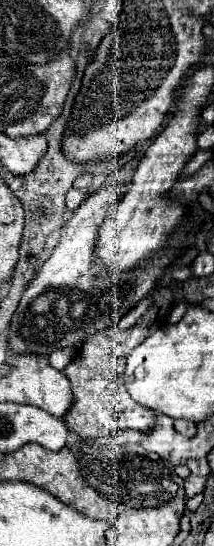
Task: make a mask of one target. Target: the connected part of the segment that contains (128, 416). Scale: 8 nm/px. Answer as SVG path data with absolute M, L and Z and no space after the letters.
M163 290L155 296L153 308L131 330L127 332L101 330L85 342L85 346L77 352L73 362L63 370L75 394L75 404L71 412L65 416L65 424L69 430L77 432L81 438L99 438L99 436L107 436L107 432L113 432L117 428L147 430L151 426L151 414L147 412L147 408L141 404L135 404L135 400L125 390L123 372L125 372L125 360L129 352L135 346L139 346L147 336L157 332L171 304L173 304L171 292Z

